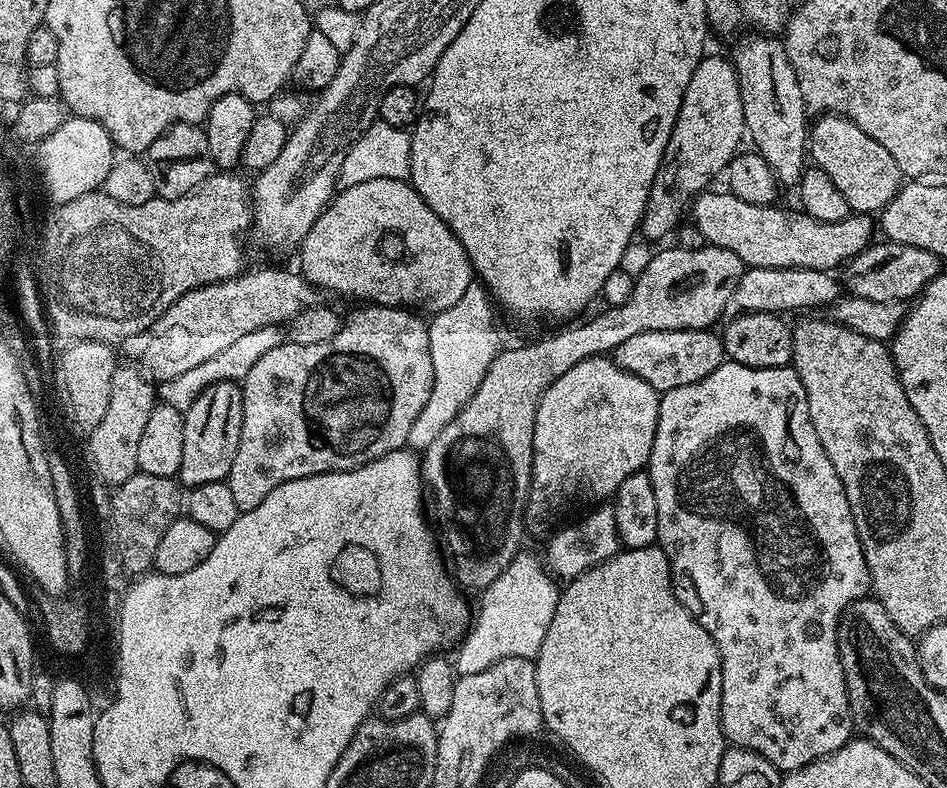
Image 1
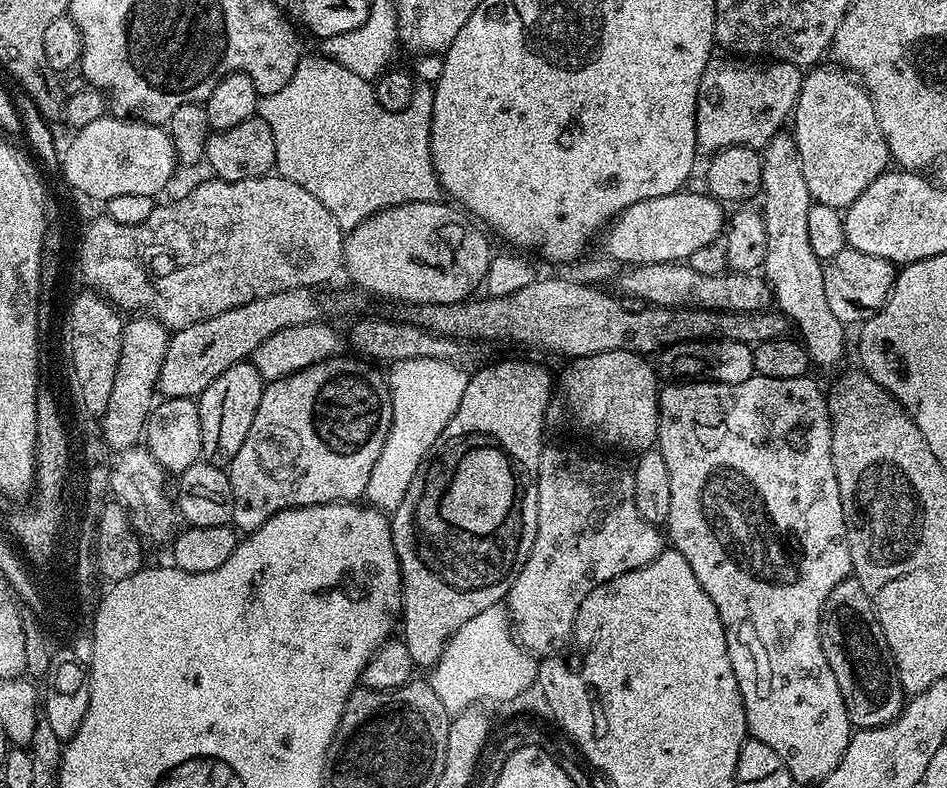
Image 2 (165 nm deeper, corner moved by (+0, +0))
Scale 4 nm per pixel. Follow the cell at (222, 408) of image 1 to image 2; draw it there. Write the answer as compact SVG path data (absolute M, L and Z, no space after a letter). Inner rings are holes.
M239 362L219 374L198 397L198 418L202 418L202 456L207 463L227 469L234 454L242 450L250 422L262 402L264 381L250 362Z

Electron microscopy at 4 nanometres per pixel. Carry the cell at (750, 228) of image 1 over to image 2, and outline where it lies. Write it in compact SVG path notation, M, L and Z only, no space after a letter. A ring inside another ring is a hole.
M688 191L666 194L662 198L646 198L646 202L634 202L634 206L621 212L607 225L603 233L603 251L624 266L670 264L686 262L694 250L717 243L726 228L725 205L703 191Z

